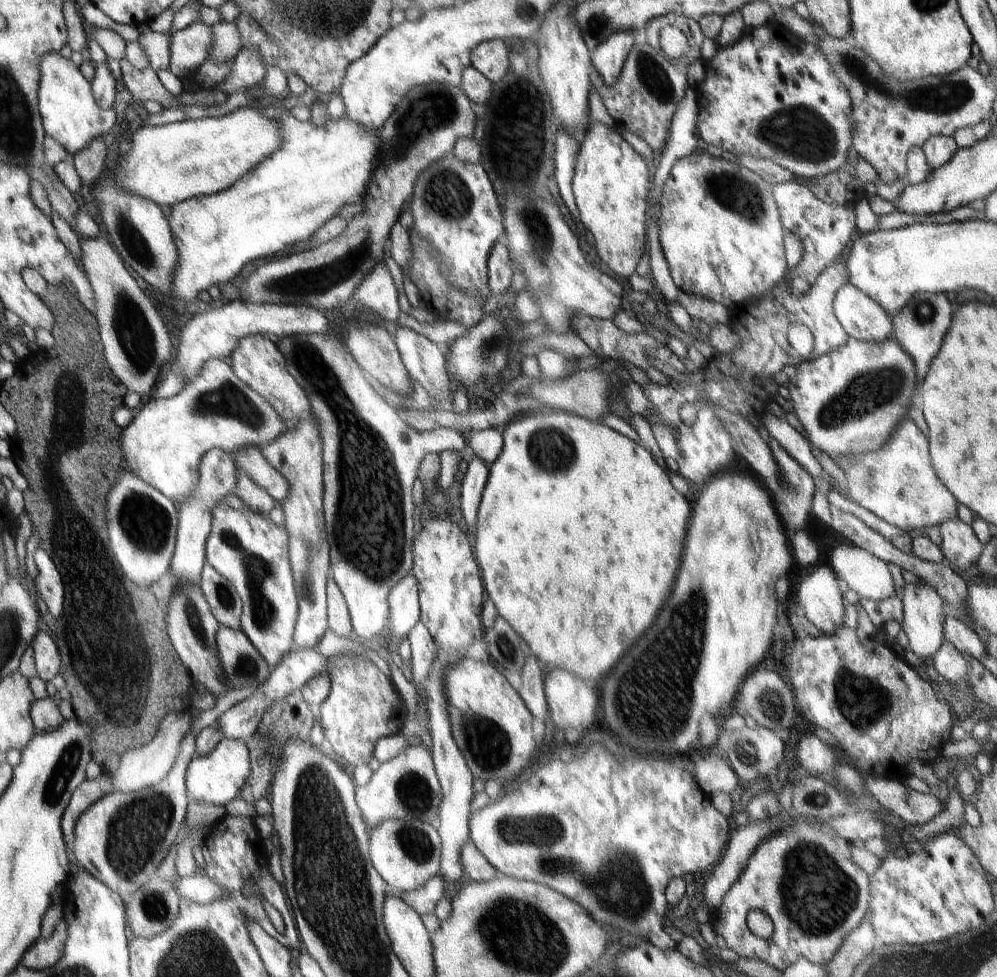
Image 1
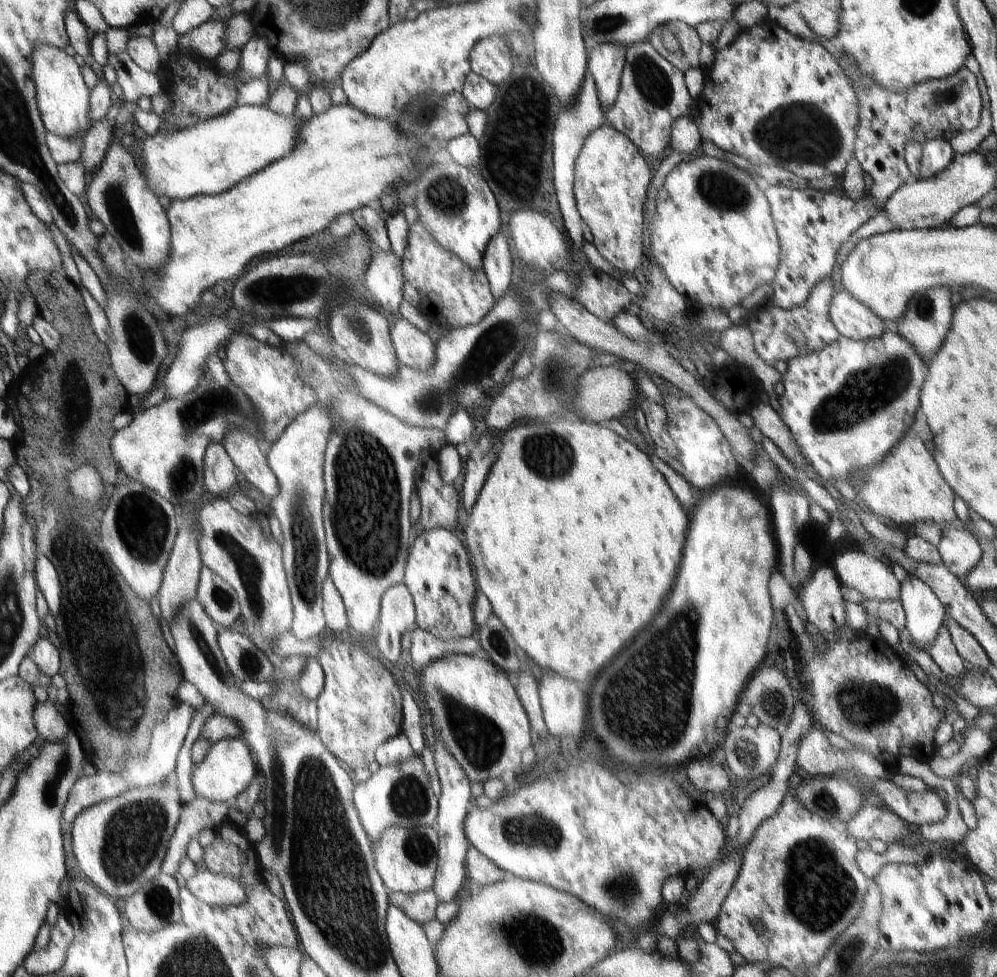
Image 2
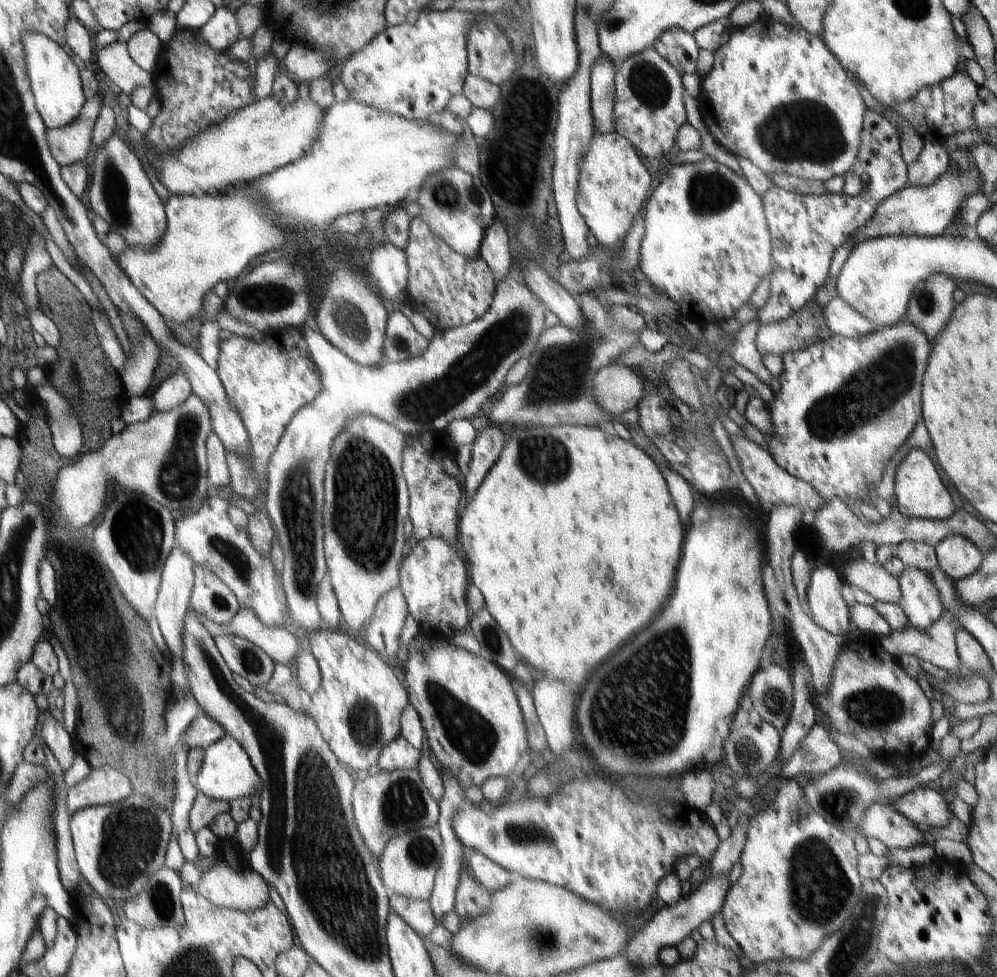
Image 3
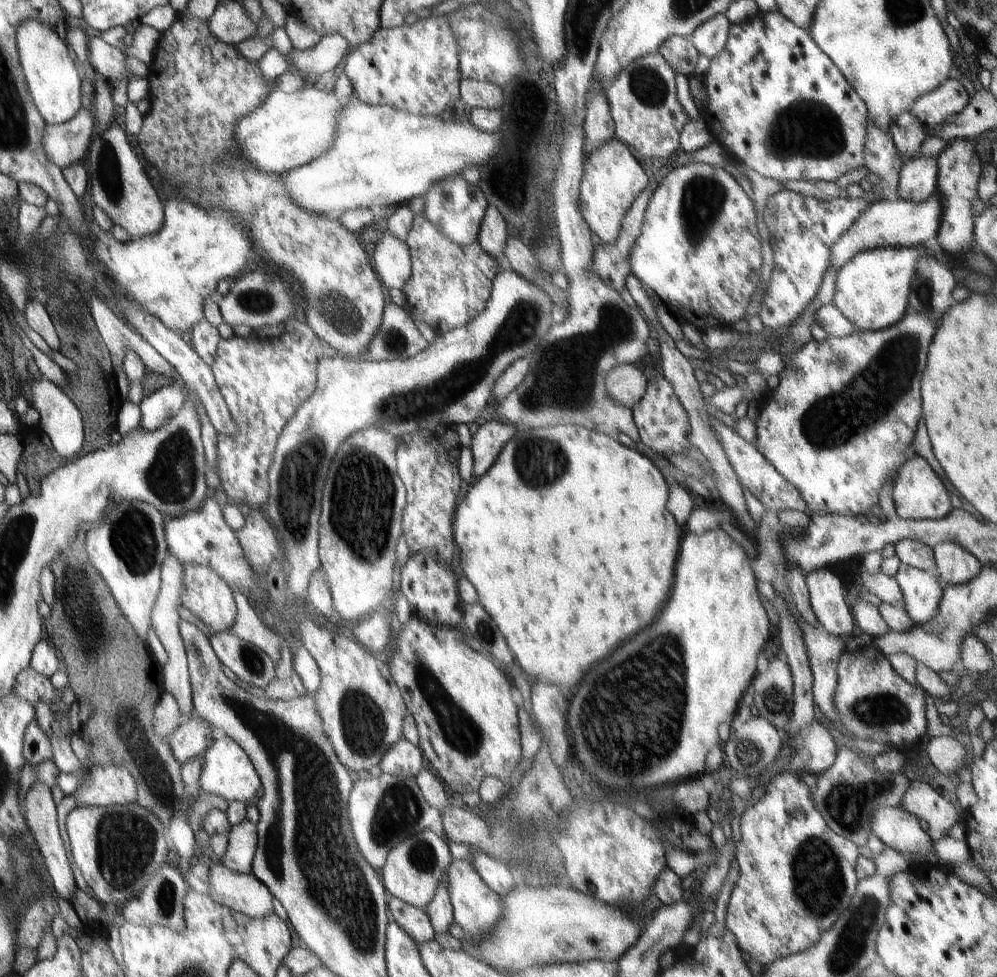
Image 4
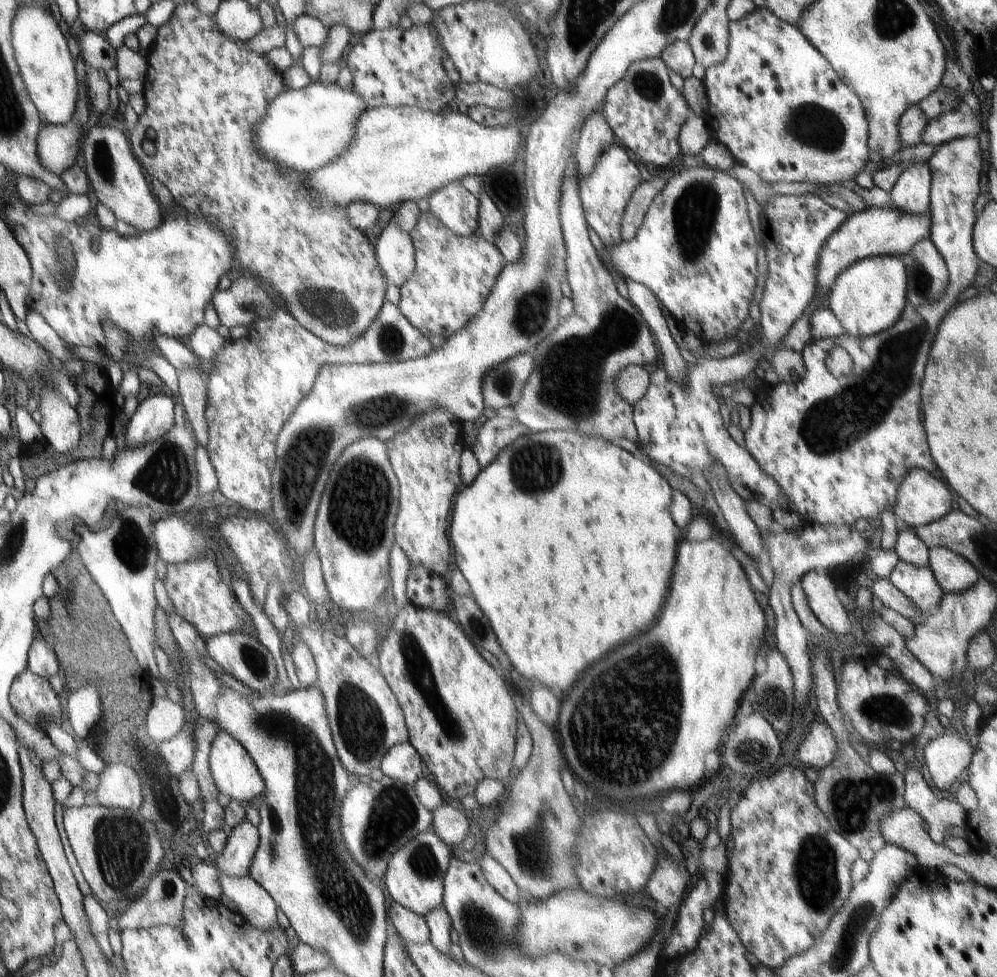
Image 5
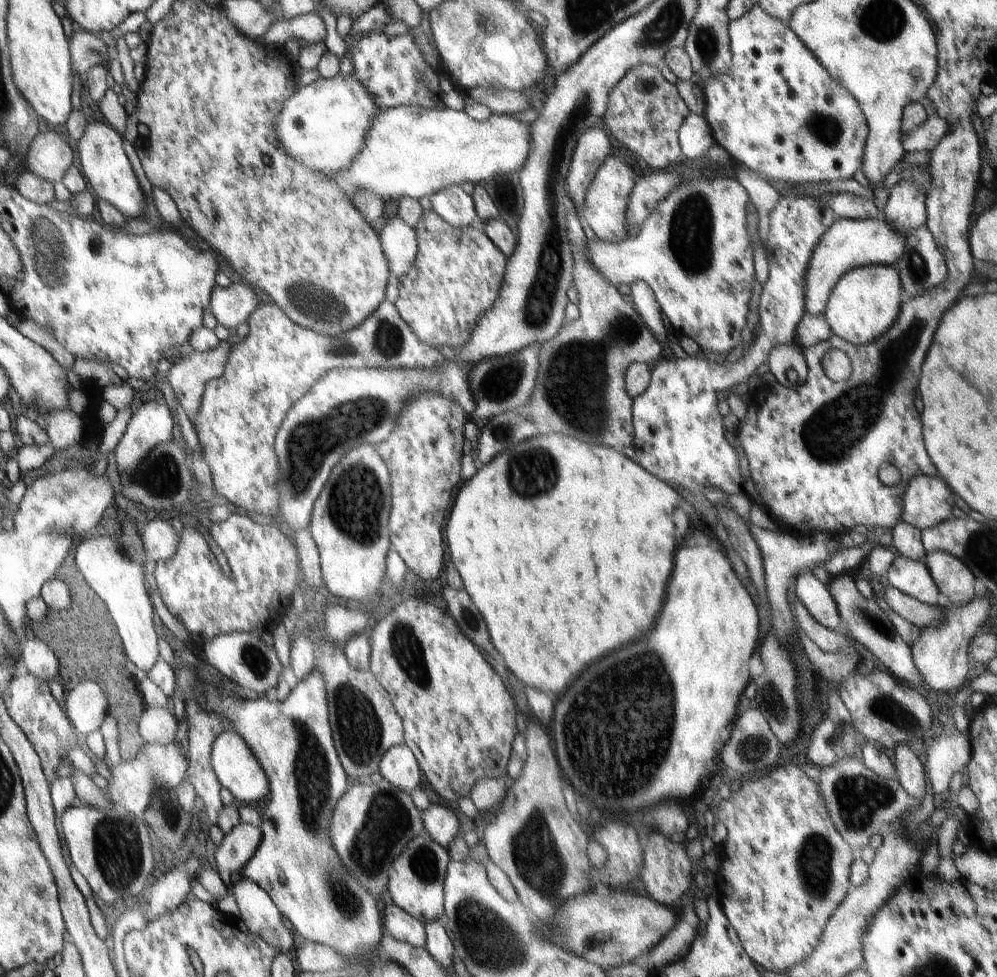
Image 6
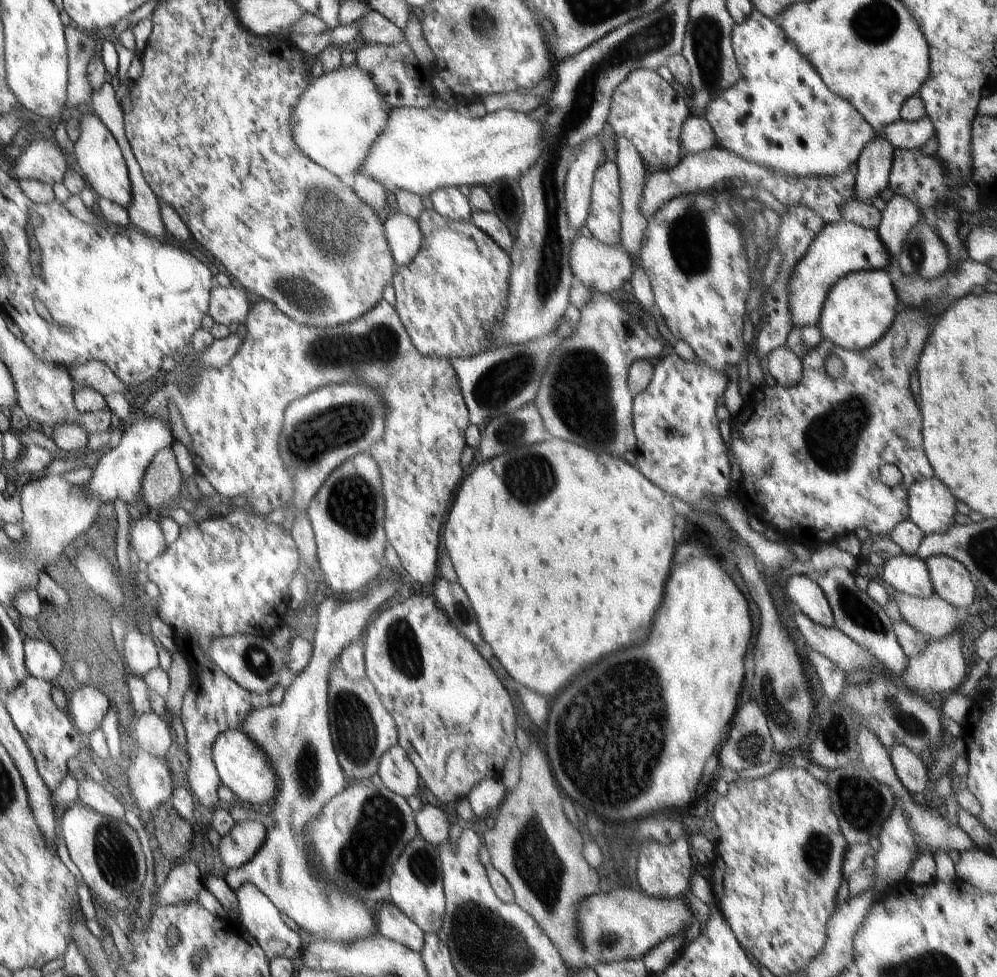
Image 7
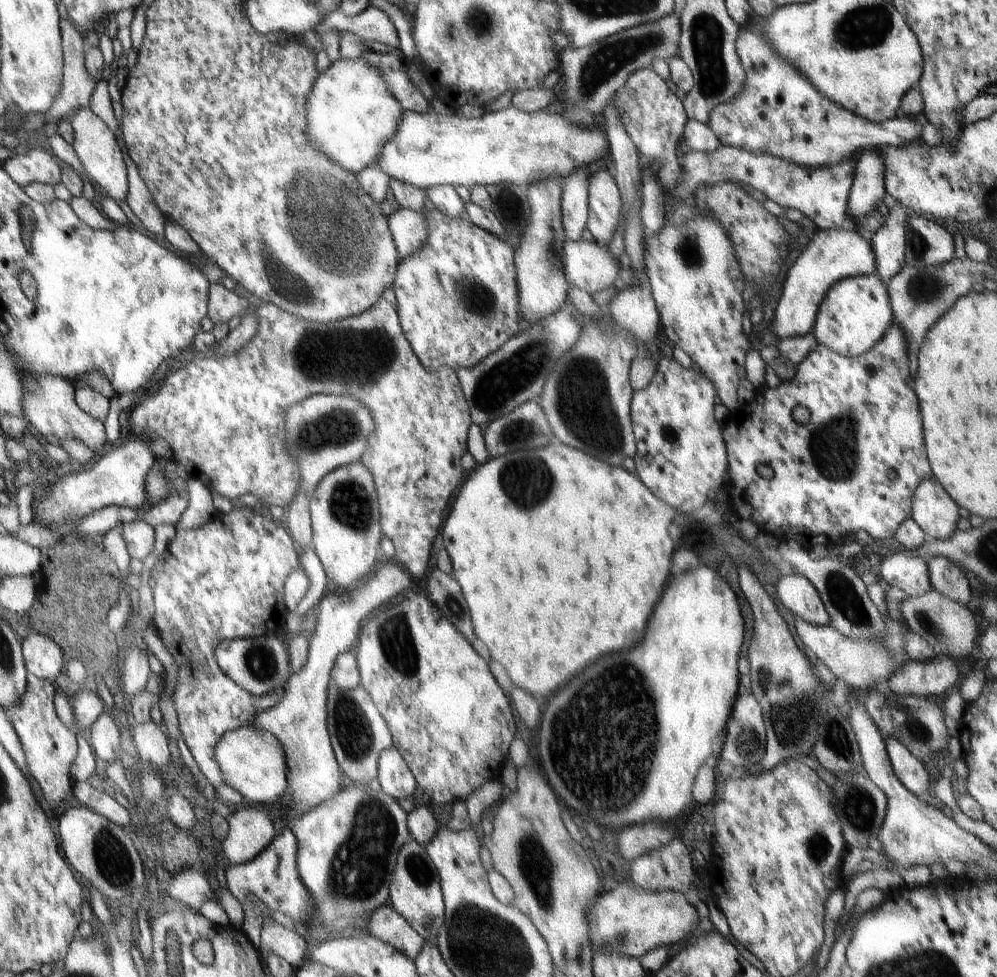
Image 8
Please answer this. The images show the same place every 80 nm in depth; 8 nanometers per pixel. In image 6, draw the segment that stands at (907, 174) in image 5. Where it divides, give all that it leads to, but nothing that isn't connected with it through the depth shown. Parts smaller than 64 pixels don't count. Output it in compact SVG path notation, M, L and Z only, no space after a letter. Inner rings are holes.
M901 180L888 192L890 197L883 216L894 230L908 234L926 223L927 195L914 182Z

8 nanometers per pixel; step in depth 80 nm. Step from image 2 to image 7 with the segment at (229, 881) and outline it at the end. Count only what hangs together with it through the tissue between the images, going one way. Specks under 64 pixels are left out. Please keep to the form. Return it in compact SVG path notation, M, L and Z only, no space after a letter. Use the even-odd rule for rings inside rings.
M243 884L236 892L238 899L237 910L241 914L241 922L245 929L251 934L252 938L260 945L269 959L274 957L284 957L288 960L302 956L302 941L300 935L290 929L280 916L280 911L262 894L253 884Z

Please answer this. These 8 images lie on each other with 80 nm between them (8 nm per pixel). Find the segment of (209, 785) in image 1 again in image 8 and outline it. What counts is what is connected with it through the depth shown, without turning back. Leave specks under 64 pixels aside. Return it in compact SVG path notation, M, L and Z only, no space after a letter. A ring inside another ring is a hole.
M246 725L236 730L228 731L220 737L215 748L215 757L219 762L220 770L227 784L236 790L236 792L239 792L246 800L249 800L252 806L261 807L272 804L272 802L276 802L278 798L284 796L289 790L284 751L278 739L268 731L259 729L254 725Z

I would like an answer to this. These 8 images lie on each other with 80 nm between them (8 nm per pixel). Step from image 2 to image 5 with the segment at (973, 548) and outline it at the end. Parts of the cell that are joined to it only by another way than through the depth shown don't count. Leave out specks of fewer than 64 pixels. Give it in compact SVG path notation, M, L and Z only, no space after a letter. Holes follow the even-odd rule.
M950 548L930 549L929 570L943 592L964 592L981 578L980 572L964 556Z

